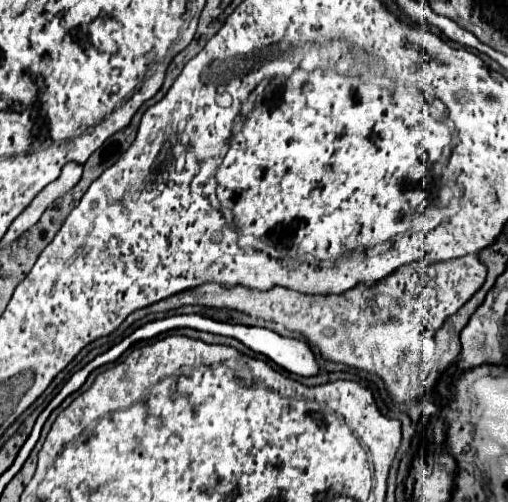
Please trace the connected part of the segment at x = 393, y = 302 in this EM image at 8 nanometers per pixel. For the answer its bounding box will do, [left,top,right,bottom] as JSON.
[129,256,486,404]

